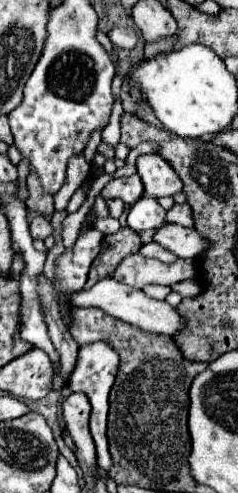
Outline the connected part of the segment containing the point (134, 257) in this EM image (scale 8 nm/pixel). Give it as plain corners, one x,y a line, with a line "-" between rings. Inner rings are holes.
132,253
118,263
112,277
134,289
142,289
148,283
172,285
172,283
184,281
184,279
194,279
196,265
192,259
178,259
170,265
166,265
162,261
146,259
140,253

